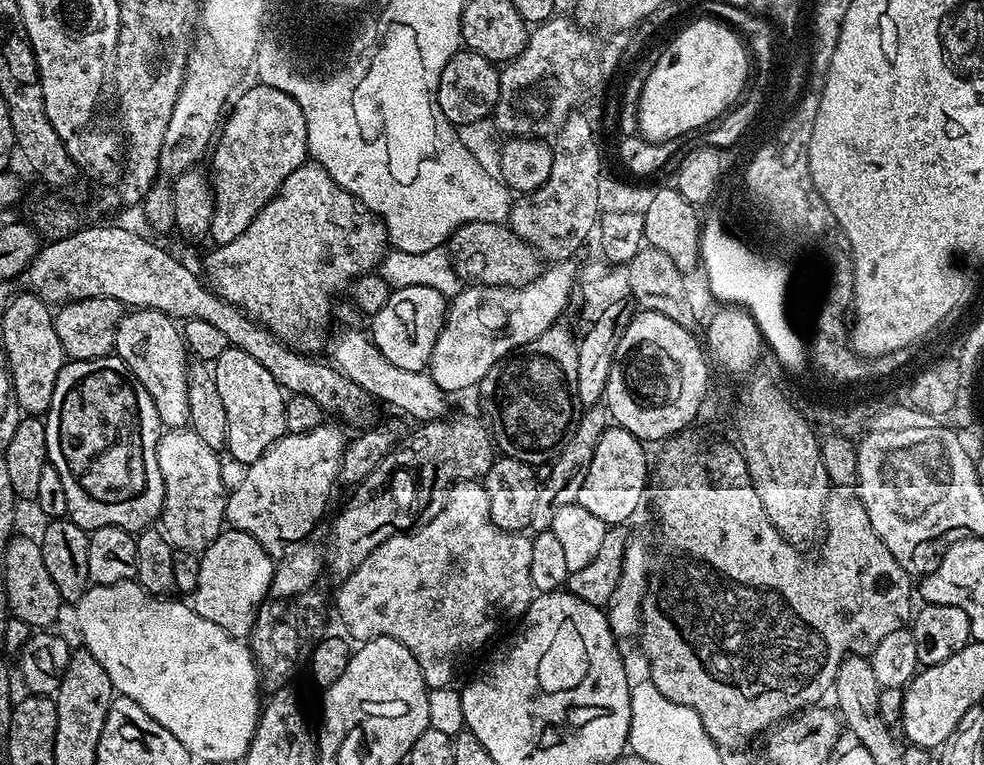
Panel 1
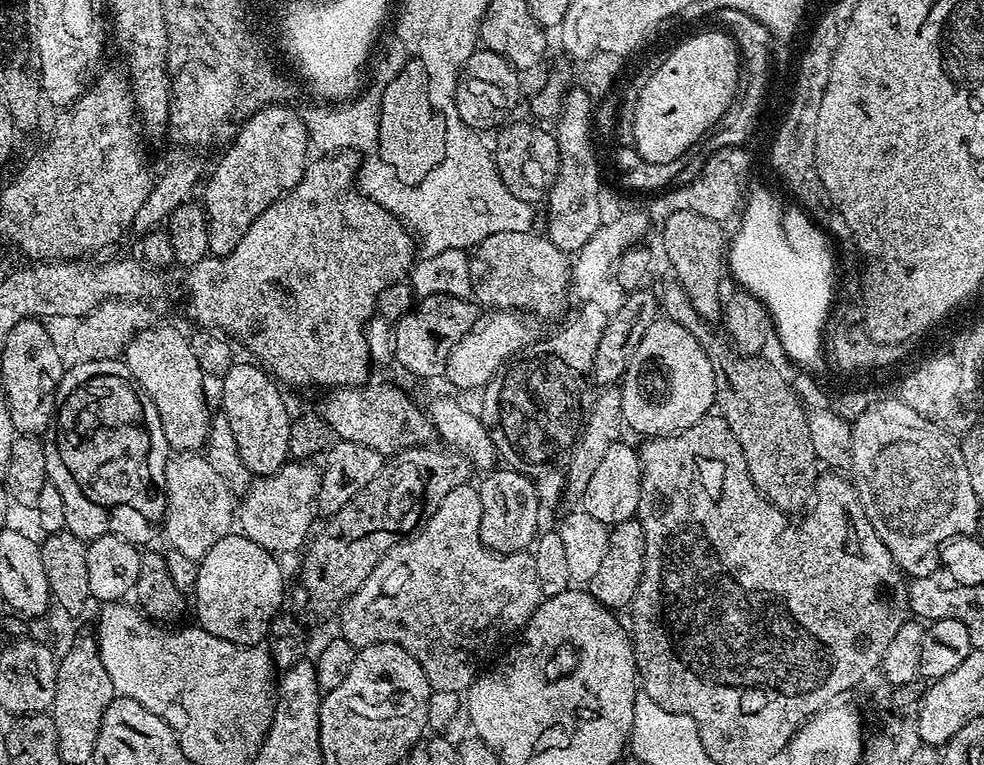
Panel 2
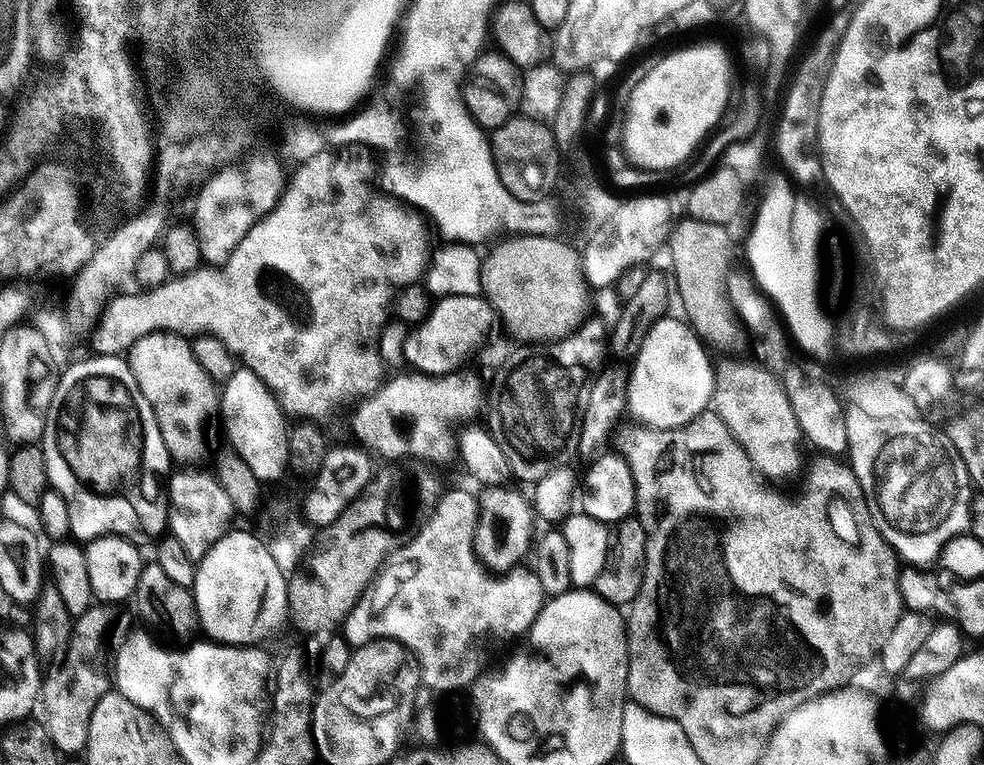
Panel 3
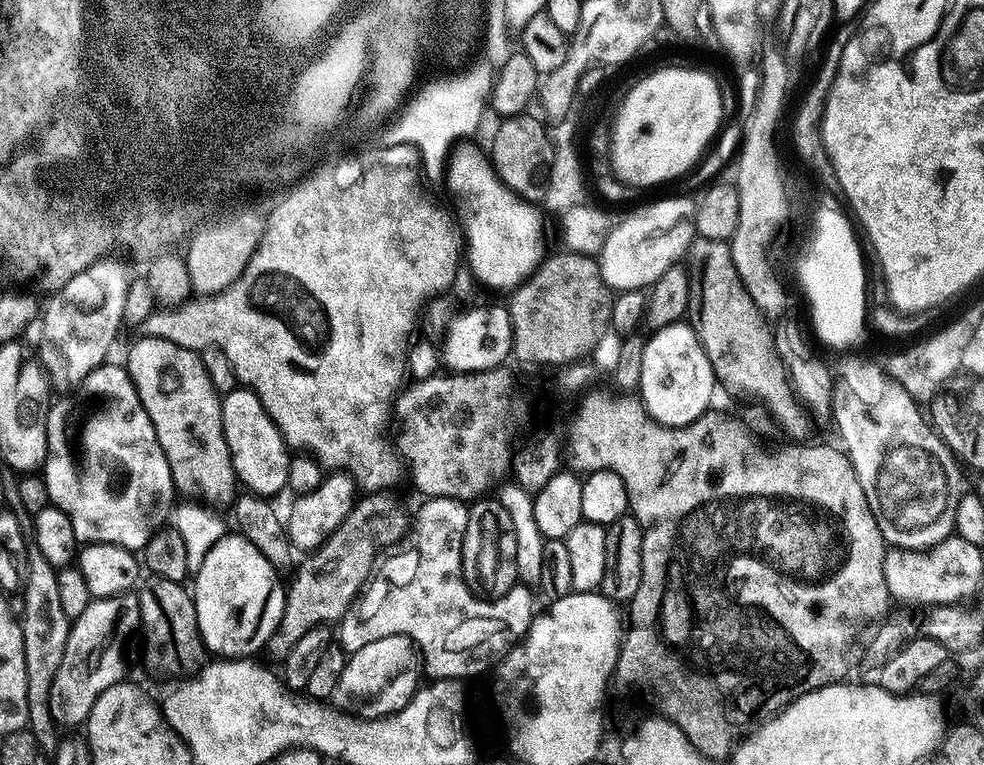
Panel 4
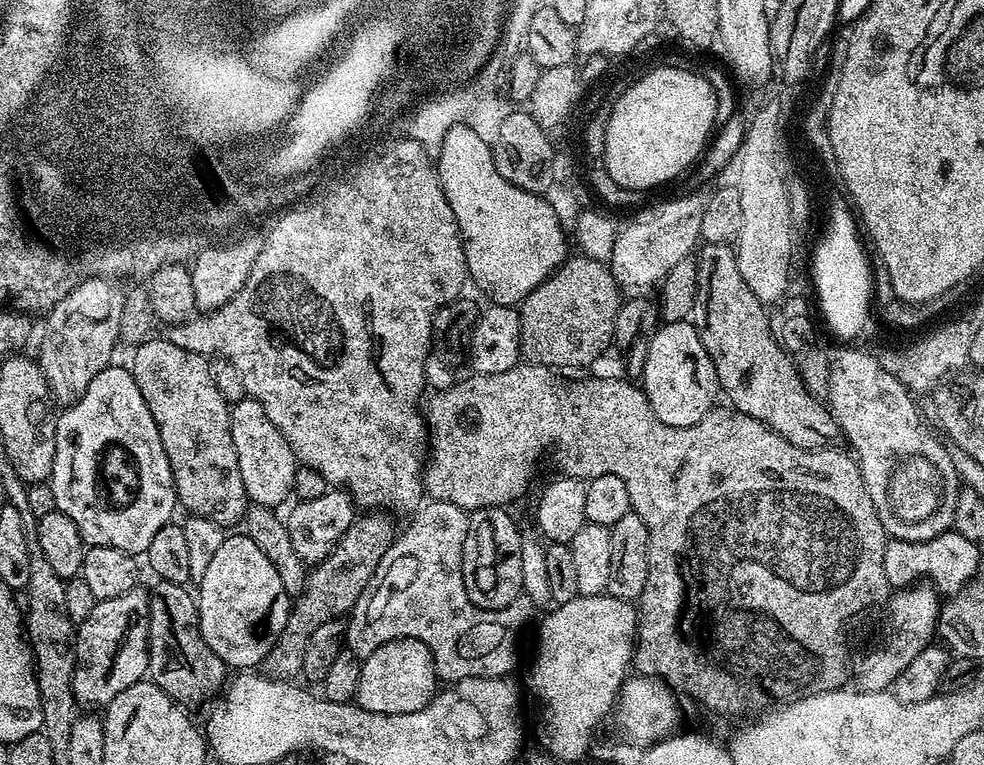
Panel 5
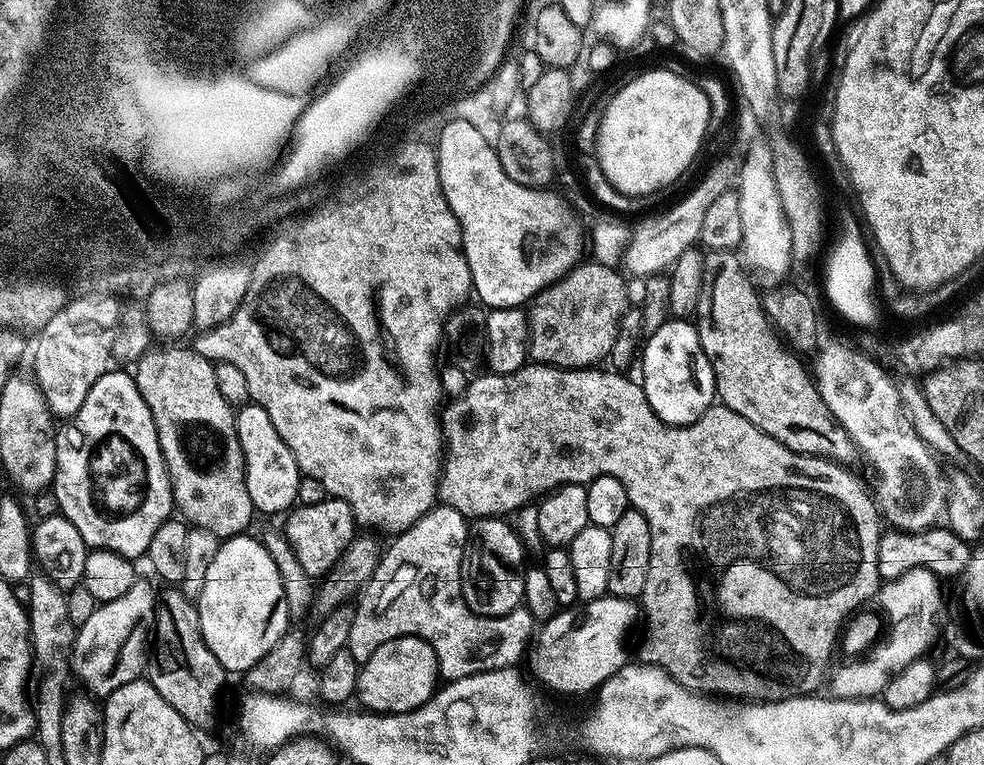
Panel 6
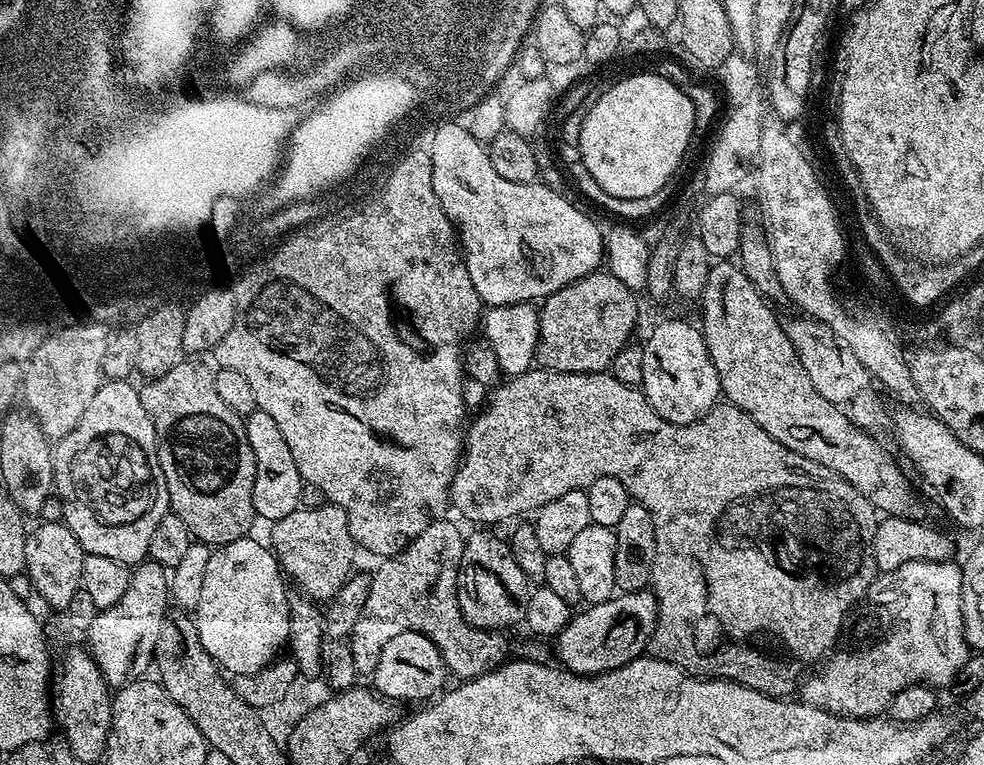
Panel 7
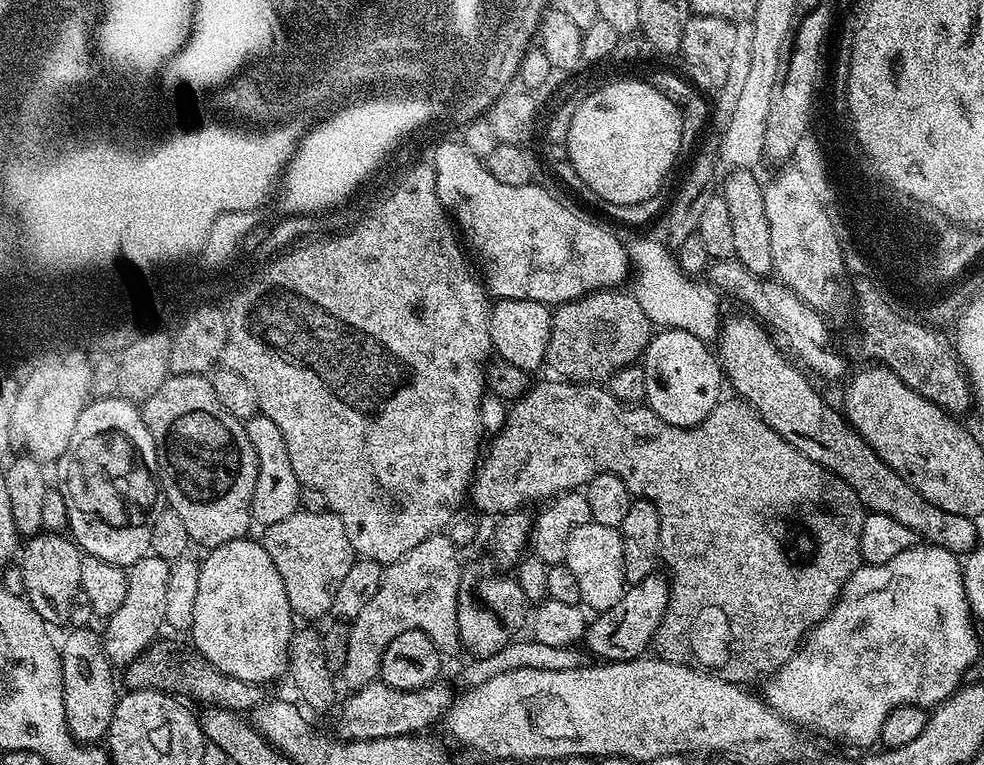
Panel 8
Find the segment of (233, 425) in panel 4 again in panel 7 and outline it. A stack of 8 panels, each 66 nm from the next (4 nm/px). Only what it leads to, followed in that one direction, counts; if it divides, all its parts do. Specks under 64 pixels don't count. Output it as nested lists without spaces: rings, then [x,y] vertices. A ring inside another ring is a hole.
[[[254,411],[244,420],[246,438],[250,442],[250,450],[254,450],[254,462],[256,463],[256,481],[254,482],[254,510],[262,521],[275,522],[286,518],[286,514],[294,514],[294,510],[300,507],[300,495],[304,489],[304,480],[298,474],[298,466],[294,462],[294,454],[290,454],[290,446],[286,446],[286,438],[282,438],[282,430],[278,430],[278,422],[270,418],[270,414],[262,411]]]

